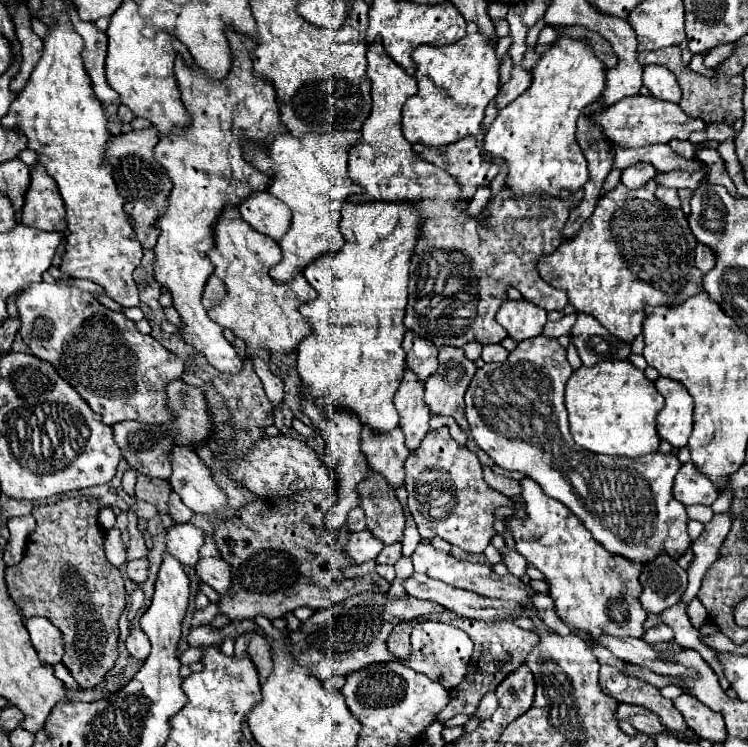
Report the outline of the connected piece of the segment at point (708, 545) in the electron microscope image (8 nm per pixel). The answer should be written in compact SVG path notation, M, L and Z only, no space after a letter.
M726 511L726 513L716 513L716 515L712 517L712 521L706 523L704 533L694 541L694 545L692 545L694 563L692 563L692 567L688 569L688 587L686 587L686 591L684 591L682 599L680 599L680 603L688 605L688 603L696 597L706 569L708 569L708 567L712 565L712 561L716 561L716 557L718 557L720 545L722 545L724 537L728 535L730 523L732 523L732 519L728 517L728 511Z

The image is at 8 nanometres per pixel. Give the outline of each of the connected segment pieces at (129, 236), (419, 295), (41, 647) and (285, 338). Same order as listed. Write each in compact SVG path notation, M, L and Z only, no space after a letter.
M58 13L54 17L58 21L56 25L50 25L50 33L44 39L42 59L34 67L24 91L10 105L8 115L2 117L2 127L8 131L16 131L28 139L28 149L32 149L38 155L38 165L44 165L46 173L56 181L58 191L64 199L68 237L60 271L66 273L68 277L80 277L98 283L100 287L104 287L106 295L110 295L122 307L136 307L138 289L132 279L132 271L140 265L142 245L134 241L134 221L122 209L124 199L116 189L110 165L106 161L106 145L112 139L112 135L106 129L108 119L92 91L90 77L80 59L84 47L82 37L74 31L72 23L68 21L68 13Z
M372 43L368 49L368 77L372 81L372 113L368 121L362 125L362 139L358 145L350 149L350 161L348 161L348 173L350 179L362 185L364 197L354 197L350 201L354 203L368 203L368 201L408 201L420 209L422 219L422 233L420 241L416 243L414 255L410 259L410 285L408 285L408 305L406 305L406 317L404 325L408 331L430 339L436 347L452 345L452 347L464 347L470 341L478 341L482 345L486 343L500 343L506 333L496 323L496 313L500 305L508 299L506 291L508 287L516 287L522 295L528 295L534 305L544 307L546 311L562 311L568 303L568 295L560 289L554 289L548 285L536 265L542 255L550 255L556 251L556 247L562 243L560 231L570 215L570 211L578 204L562 199L540 197L531 195L523 197L512 196L512 191L503 188L477 217L470 217L468 213L456 209L454 199L460 195L458 183L444 173L444 169L430 165L416 157L412 145L402 135L402 105L408 97L418 93L416 79L400 65L396 65L384 51L382 43Z
M32 617L26 621L26 629L30 633L32 645L42 661L48 665L56 665L64 655L64 639L60 629L56 629L46 617Z
M226 207L214 227L216 247L208 253L214 275L222 279L226 295L218 305L214 305L208 315L218 325L230 329L236 339L244 341L248 347L248 359L254 359L258 351L268 351L270 355L292 353L304 337L310 335L310 325L304 315L300 315L300 305L312 301L316 291L308 285L302 273L298 273L286 287L276 285L268 271L282 257L276 241L266 235L256 233L246 221L242 221L236 207Z

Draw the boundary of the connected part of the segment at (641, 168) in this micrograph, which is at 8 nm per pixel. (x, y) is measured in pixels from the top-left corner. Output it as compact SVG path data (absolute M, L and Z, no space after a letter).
M640 163L640 165L632 165L632 167L628 167L628 169L622 171L622 183L624 183L628 189L640 189L640 187L646 185L654 175L656 175L656 169L652 169L652 165Z

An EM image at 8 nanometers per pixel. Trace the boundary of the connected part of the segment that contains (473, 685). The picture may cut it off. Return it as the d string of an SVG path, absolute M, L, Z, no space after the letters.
M444 611L444 613L428 613L424 617L418 617L416 621L422 619L434 619L434 621L442 621L442 623L450 623L454 627L460 627L464 633L468 633L468 637L474 643L474 653L472 653L472 661L468 667L468 673L464 677L464 681L450 691L450 701L448 705L440 711L440 723L452 719L454 715L470 715L476 711L480 699L484 693L494 691L500 681L516 667L520 667L526 661L526 655L532 651L532 647L538 643L538 635L532 631L524 631L520 627L516 627L512 621L472 621L468 617L460 617L458 613L452 611Z

